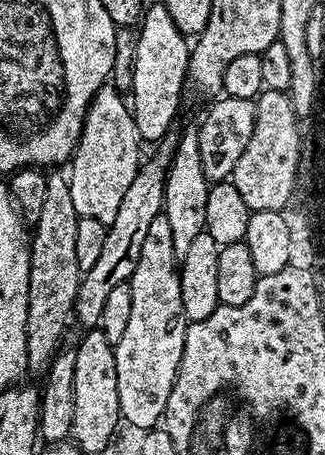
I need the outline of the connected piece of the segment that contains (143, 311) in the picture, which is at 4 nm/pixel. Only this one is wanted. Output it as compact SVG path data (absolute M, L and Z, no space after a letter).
M164 211L150 224L143 248L139 251L139 263L135 263L135 271L128 282L131 287L131 316L119 343L113 346L119 407L125 425L148 431L164 418L167 399L171 399L171 387L183 359L187 324L179 258L175 255L175 239Z

